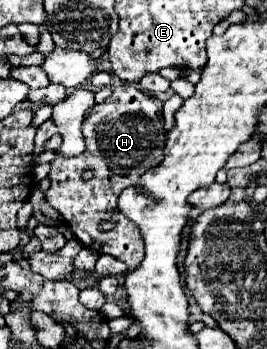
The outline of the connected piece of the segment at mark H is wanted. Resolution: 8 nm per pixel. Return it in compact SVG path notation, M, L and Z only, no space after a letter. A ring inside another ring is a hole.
M132 84L114 86L112 96L90 110L82 130L86 150L78 158L56 158L50 164L52 186L46 192L46 200L64 216L66 226L86 248L110 254L128 268L136 268L144 260L144 242L138 226L120 214L118 196L130 186L140 190L140 176L164 160L166 130L162 102ZM88 168L92 170L92 178L84 180L82 172ZM102 222L116 222L116 228L102 232L98 228Z

